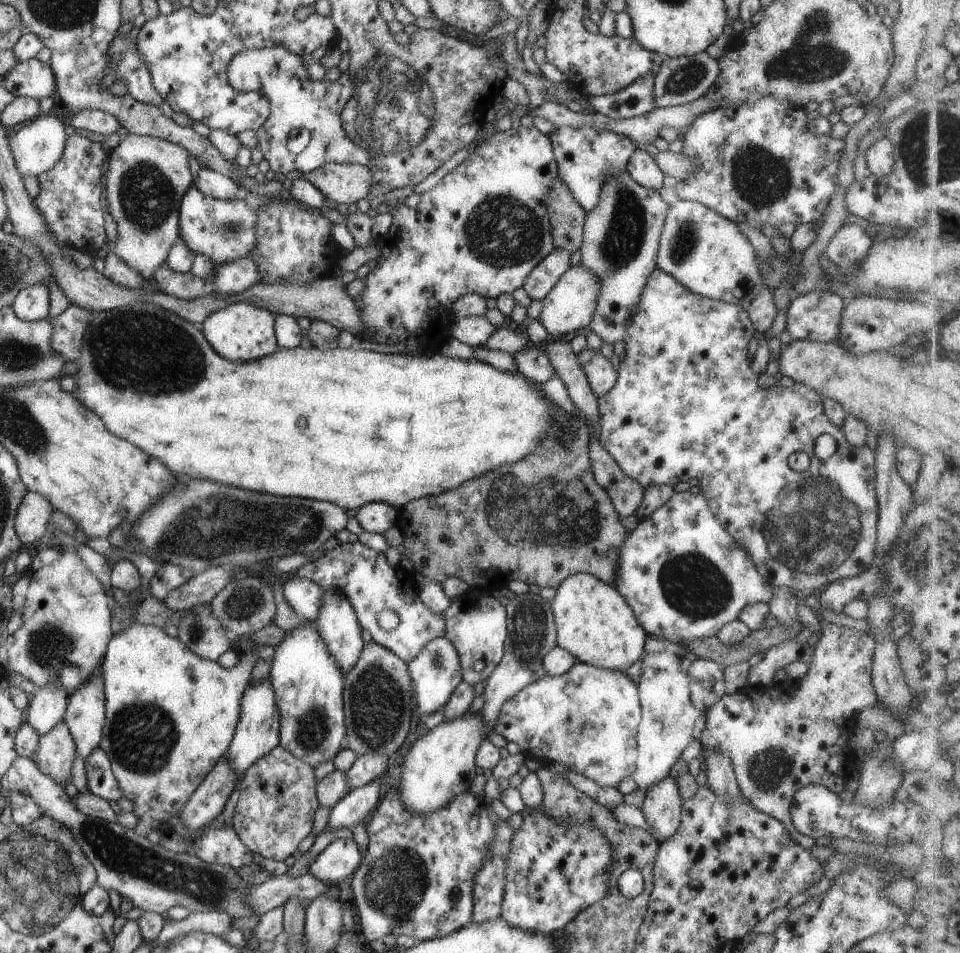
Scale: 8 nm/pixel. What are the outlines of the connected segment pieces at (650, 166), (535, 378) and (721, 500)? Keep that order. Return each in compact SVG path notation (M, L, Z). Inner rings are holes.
M635 149L630 155L630 158L626 164L628 174L636 181L640 186L645 186L649 189L658 190L664 186L664 178L666 175L652 156L641 149Z
M529 344L524 350L512 355L517 372L526 376L532 382L542 383L554 377L554 368L548 360L545 351Z
M656 268L648 276L644 292L640 292L640 302L636 304L636 312L628 320L626 326L625 353L619 362L617 380L612 390L598 398L598 412L600 412L600 444L606 452L618 463L620 470L642 484L642 486L656 486L668 484L671 487L690 478L700 480L701 492L705 495L714 517L722 527L749 553L758 573L767 584L774 587L789 587L794 592L803 591L807 594L816 590L820 592L832 582L843 577L854 577L871 568L875 558L877 542L877 520L879 509L877 506L877 489L875 470L875 454L868 446L853 448L844 437L841 428L837 428L827 420L823 408L823 399L811 389L795 383L789 388L780 386L761 388L758 375L751 368L752 360L748 359L748 344L757 330L750 321L748 312L738 304L724 303L715 299L702 297L685 288L674 276ZM829 433L836 439L837 450L828 458L820 460L815 456L815 443L819 435ZM804 452L810 457L810 466L804 472L796 472L790 468L788 459L793 453Z

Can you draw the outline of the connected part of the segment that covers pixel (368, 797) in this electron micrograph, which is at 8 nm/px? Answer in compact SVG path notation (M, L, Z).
M380 779L352 789L332 808L327 828L336 831L357 827L372 810L377 808L380 801L380 789Z

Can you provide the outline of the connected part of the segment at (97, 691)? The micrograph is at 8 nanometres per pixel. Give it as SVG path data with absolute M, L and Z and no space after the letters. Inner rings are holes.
M101 666L91 675L87 684L81 685L69 696L69 702L65 709L64 722L68 726L70 735L74 740L77 756L86 760L96 748L99 748L105 728L105 693Z

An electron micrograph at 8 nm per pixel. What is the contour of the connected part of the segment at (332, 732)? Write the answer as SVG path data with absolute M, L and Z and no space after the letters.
M304 620L303 627L286 631L284 640L275 649L269 682L275 695L280 718L280 745L303 764L316 769L324 762L332 761L338 755L347 734L347 716L343 698L344 674L330 657L324 640L316 630L316 625Z

